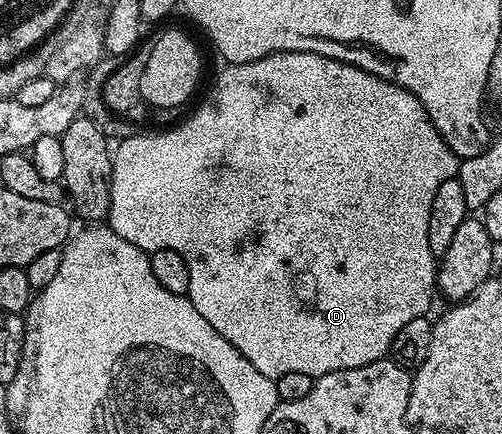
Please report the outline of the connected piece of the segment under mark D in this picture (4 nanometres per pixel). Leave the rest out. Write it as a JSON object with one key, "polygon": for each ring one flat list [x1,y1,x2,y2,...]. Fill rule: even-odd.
{"polygon":[[284,51,272,53,248,63,239,65,226,63,221,67,223,69,219,71,210,94,199,103,198,110,183,125,178,125,175,129,166,129,163,133,138,133,135,137,126,137,119,145,113,146,114,166,110,172,110,216,108,218,110,228,116,231,116,235,120,235,120,239,128,239,128,243,140,247,147,255,161,249,179,253,184,263,188,263,190,302,194,304,196,311,200,311,200,315,204,315,204,319,208,319,208,323,212,323,212,327,216,327,216,331,220,331,220,335,224,335,224,339,228,339,228,343,232,343,232,347,236,347,236,351,240,351,240,355,244,355,244,359,248,359,248,363,252,363,252,367,256,367,256,371,260,371,260,375,277,379,280,375,288,375,291,371,300,371,300,375,317,379,332,371,364,367,373,361,383,360,389,354,390,344,396,339,400,327,412,323,412,319,425,317,431,312,430,304,433,303,434,297,436,298,436,258,432,247,428,247,428,215,432,211,432,199,436,196,440,183,444,183,444,179,457,177,459,157,450,149,448,143,440,135,440,131,436,131,428,111,416,95,408,92,403,85,385,81,384,78,377,77,375,73,369,73,357,64,332,60,330,57,325,57,323,53]]}

